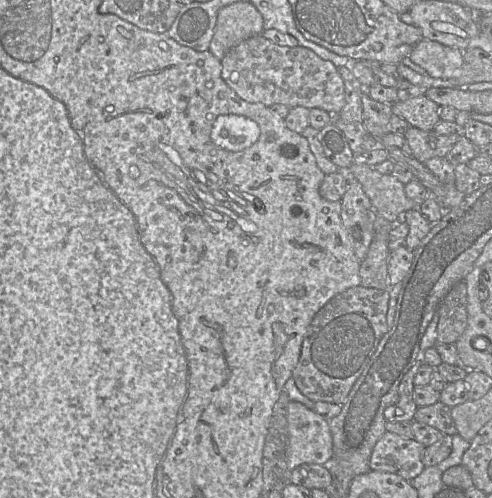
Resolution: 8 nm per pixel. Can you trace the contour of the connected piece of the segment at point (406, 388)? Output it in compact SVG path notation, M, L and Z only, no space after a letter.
M418 359L404 376L398 387L398 401L388 406L384 411L386 421L413 421L418 408L414 401L414 378L424 360Z

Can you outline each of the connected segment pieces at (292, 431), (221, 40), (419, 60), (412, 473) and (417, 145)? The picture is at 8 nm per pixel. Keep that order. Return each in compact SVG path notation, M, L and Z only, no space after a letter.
M295 400L287 405L287 420L289 469L304 463L330 464L334 450L329 421Z
M231 3L221 8L217 14L209 51L221 60L231 48L243 40L262 35L263 25L263 17L252 3Z
M422 39L408 58L422 67L430 77L451 79L455 71L463 65L463 52L436 41Z
M386 431L372 451L370 469L393 473L411 481L425 468L424 449L425 446L415 439L407 439Z
M412 126L404 133L404 137L412 150L412 155L422 163L433 157L446 157L461 135L462 132L439 135L433 130L423 131Z

